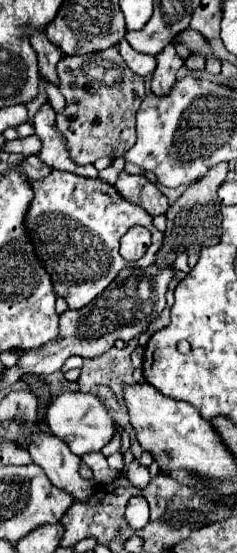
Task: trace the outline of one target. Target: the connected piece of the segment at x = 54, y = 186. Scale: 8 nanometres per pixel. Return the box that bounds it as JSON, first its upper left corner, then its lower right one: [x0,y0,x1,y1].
[26,171,162,309]

